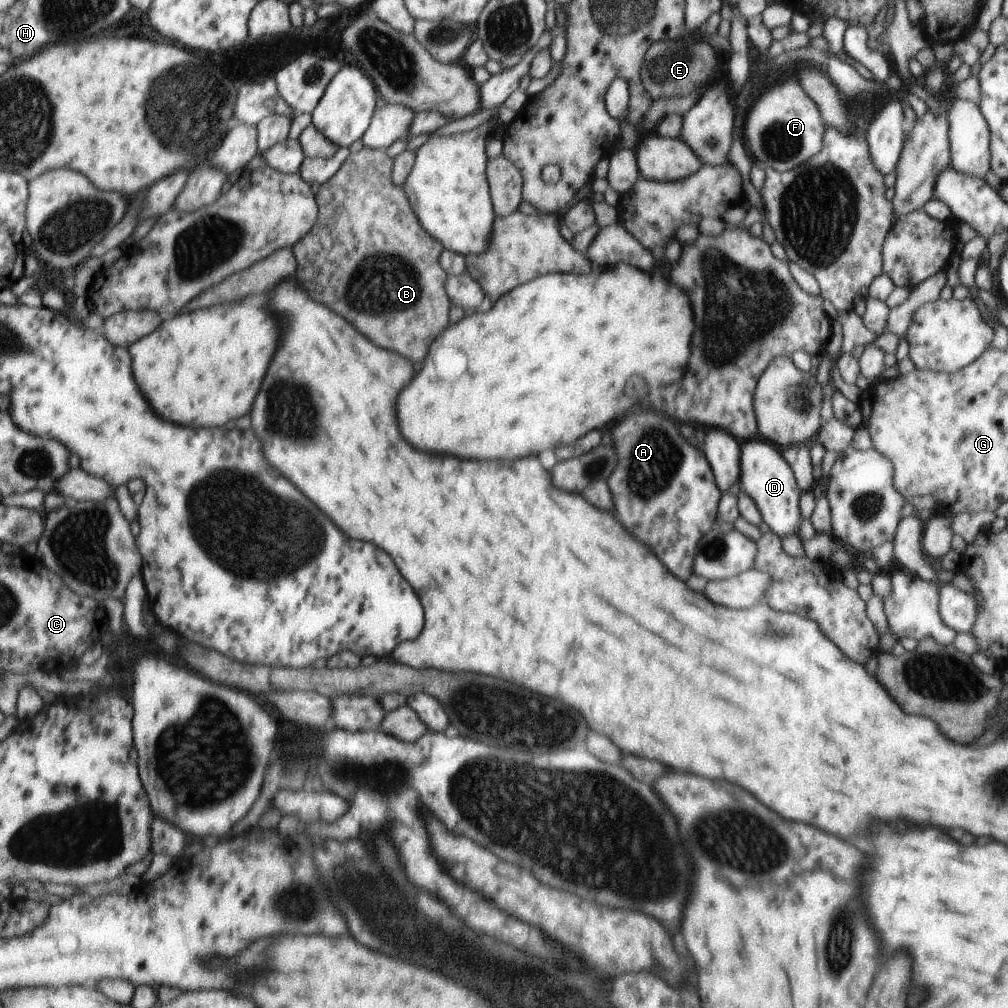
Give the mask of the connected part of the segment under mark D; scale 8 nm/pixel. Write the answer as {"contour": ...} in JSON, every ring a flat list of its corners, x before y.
{"contour":[[760,440,740,441,740,483,742,492,746,496,751,496,756,504,756,508,768,524,769,528,782,538,794,536,800,530,800,507,798,504,800,498,799,484,796,484,796,474,792,466,782,454,778,452,776,446]]}

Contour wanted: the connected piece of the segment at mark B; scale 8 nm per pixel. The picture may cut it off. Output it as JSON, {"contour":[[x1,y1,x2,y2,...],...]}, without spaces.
{"contour":[[363,147,360,152,356,154,350,154,350,159,344,164,344,167,326,184,321,186,320,192,317,194,317,200,321,205,320,219,317,222,317,226,305,239,302,239,293,250,300,260,300,270,304,272,298,272,298,280,302,282,304,288,308,288,310,296,316,298,318,302,324,302,324,304,330,304,338,314,346,316,350,320,350,324,354,324,360,332,366,332,366,336,370,336,370,340,374,340,374,344,382,344,382,348,390,348,396,352,396,344,398,344,398,354,406,356,408,360,414,360,414,362,422,362,426,352,428,352,428,346,432,344,432,340,442,332,449,328,449,310,451,307,450,300,446,296,446,290,444,290,444,284,447,280,447,274,442,270,440,262,440,254,445,249,440,242,434,240,425,228,422,228,420,221,416,218,412,206,410,206,409,198,405,192,404,185,396,185,392,181,392,172,394,167,394,159,390,158,384,150,368,149]]}

